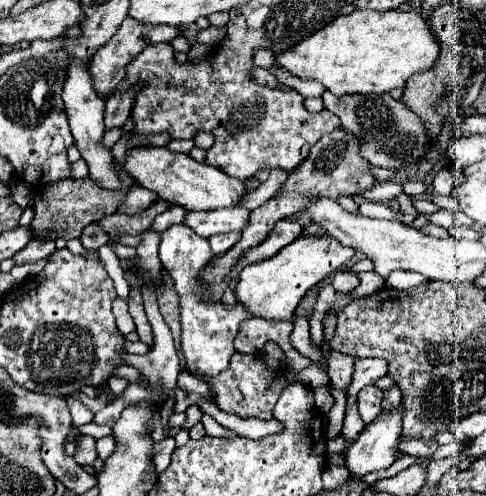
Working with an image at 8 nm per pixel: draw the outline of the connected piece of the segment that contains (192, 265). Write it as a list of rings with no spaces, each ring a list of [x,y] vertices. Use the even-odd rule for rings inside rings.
[[[173,224],[171,228],[167,228],[167,230],[161,234],[161,242],[159,242],[159,258],[161,258],[161,262],[163,262],[163,268],[165,268],[165,270],[169,272],[169,276],[173,278],[173,282],[175,282],[175,290],[177,290],[177,294],[179,294],[179,310],[181,310],[181,351],[184,357],[184,362],[186,358],[186,367],[190,372],[197,372],[204,376],[217,376],[228,367],[231,356],[235,352],[233,341],[235,334],[237,334],[237,330],[239,330],[239,324],[241,324],[243,320],[251,318],[251,314],[249,314],[241,304],[235,304],[231,310],[227,310],[227,308],[225,308],[225,304],[221,304],[221,302],[205,302],[205,300],[203,300],[203,294],[205,294],[205,292],[209,292],[209,286],[207,286],[205,282],[199,282],[199,272],[207,268],[207,264],[209,264],[209,262],[211,262],[211,258],[213,258],[213,252],[211,252],[209,242],[207,242],[205,238],[197,236],[197,234],[195,234],[191,228],[187,228],[185,224]]]

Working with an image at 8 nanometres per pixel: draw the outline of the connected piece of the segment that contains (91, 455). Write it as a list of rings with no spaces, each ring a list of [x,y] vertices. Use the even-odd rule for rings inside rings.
[[[79,436],[77,452],[75,452],[75,460],[77,460],[79,464],[93,464],[93,462],[97,460],[95,438],[91,438],[91,436]]]

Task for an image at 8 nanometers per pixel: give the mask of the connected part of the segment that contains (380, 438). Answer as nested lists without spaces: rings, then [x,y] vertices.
[[[401,404],[391,412],[381,412],[359,438],[349,446],[345,464],[351,474],[365,476],[377,468],[387,470],[397,460],[397,444],[401,432],[403,408]]]

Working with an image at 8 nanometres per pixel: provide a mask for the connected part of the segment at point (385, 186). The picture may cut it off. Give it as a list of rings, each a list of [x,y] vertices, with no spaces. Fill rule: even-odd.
[[[379,182],[369,192],[363,192],[363,198],[369,200],[369,202],[385,202],[385,200],[393,200],[401,192],[403,192],[401,190],[401,184],[395,184],[395,182]]]

